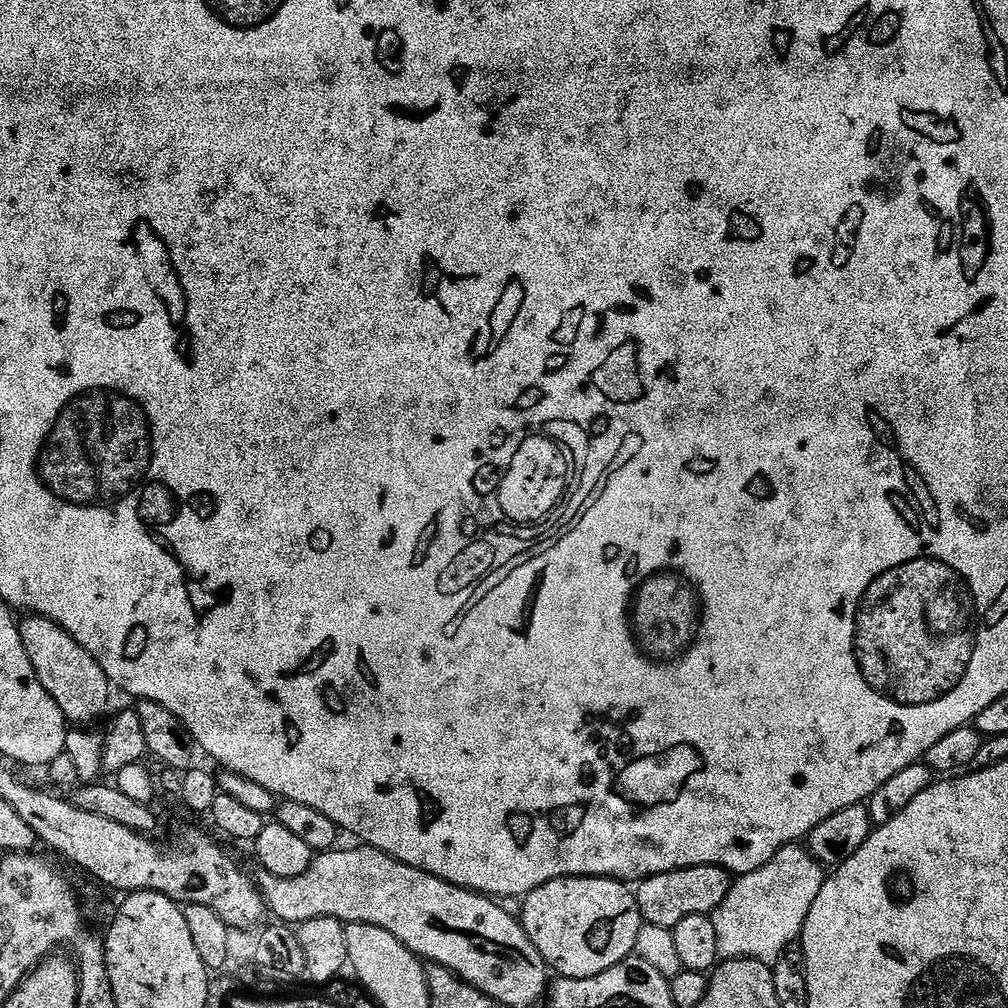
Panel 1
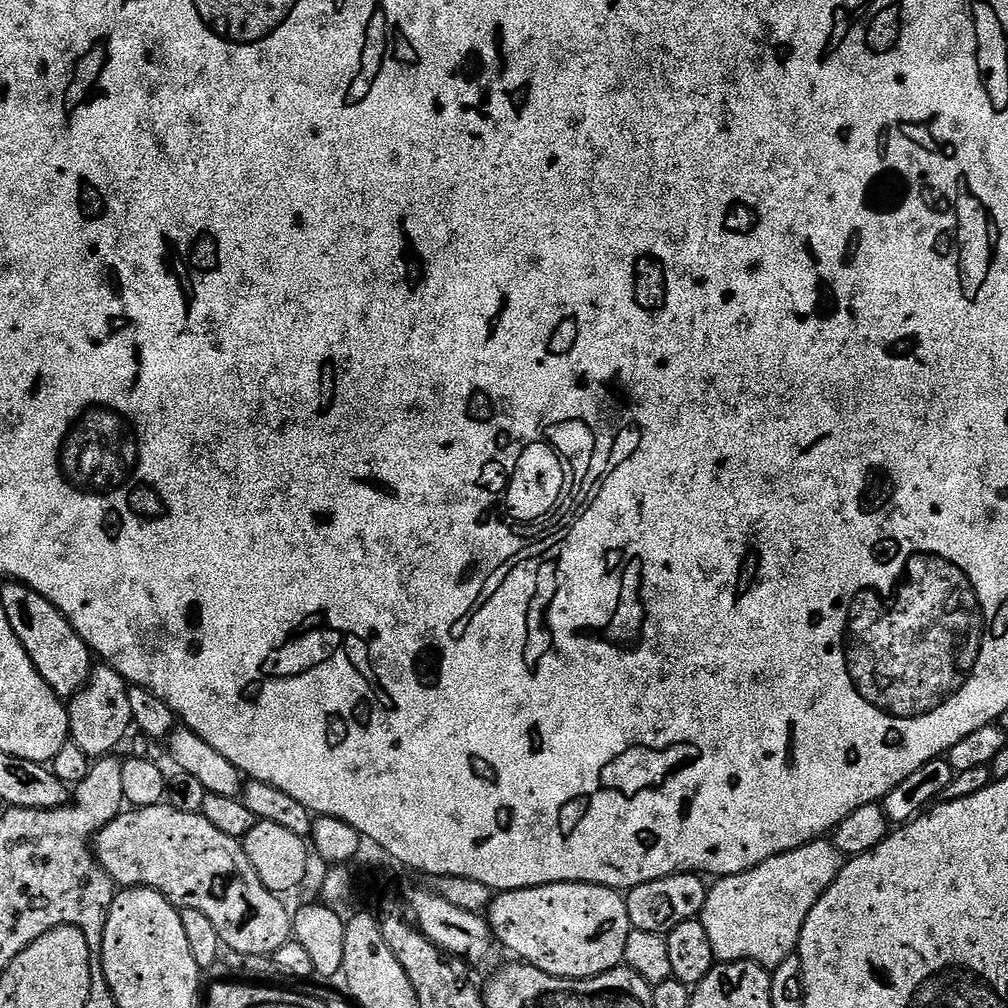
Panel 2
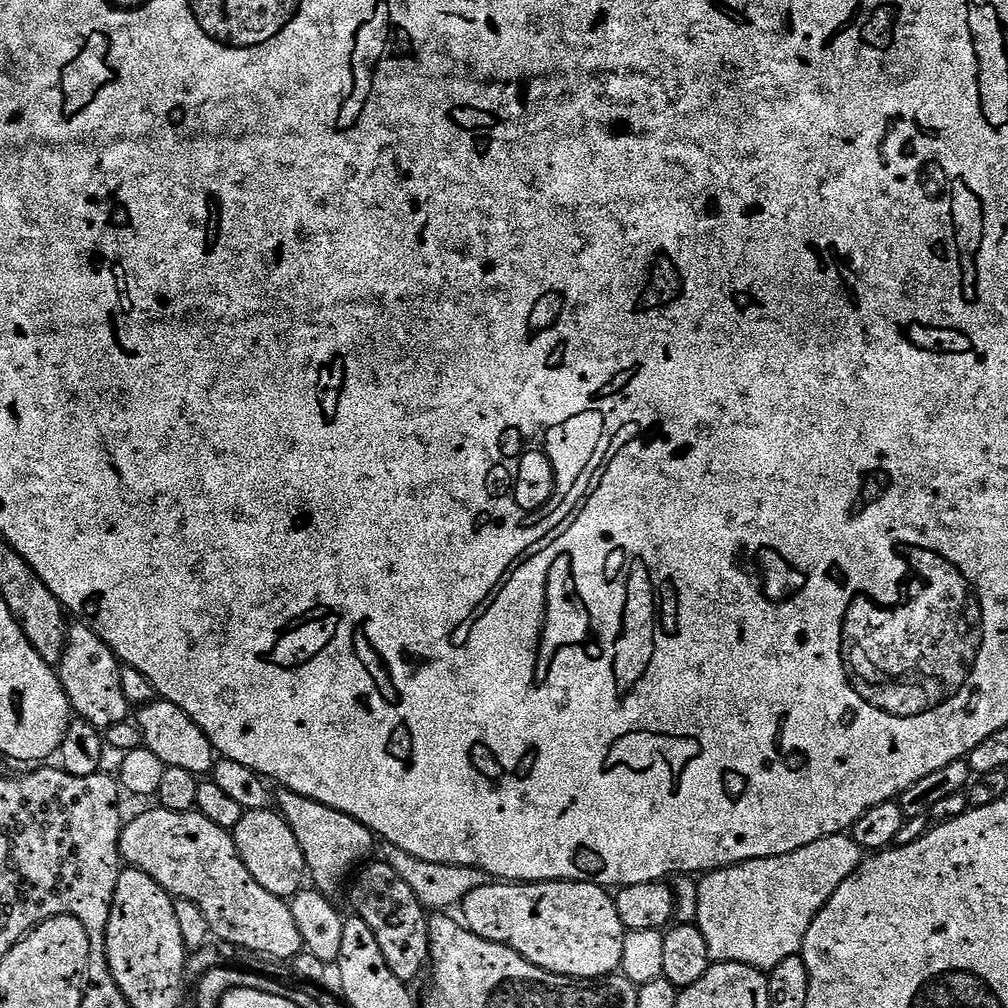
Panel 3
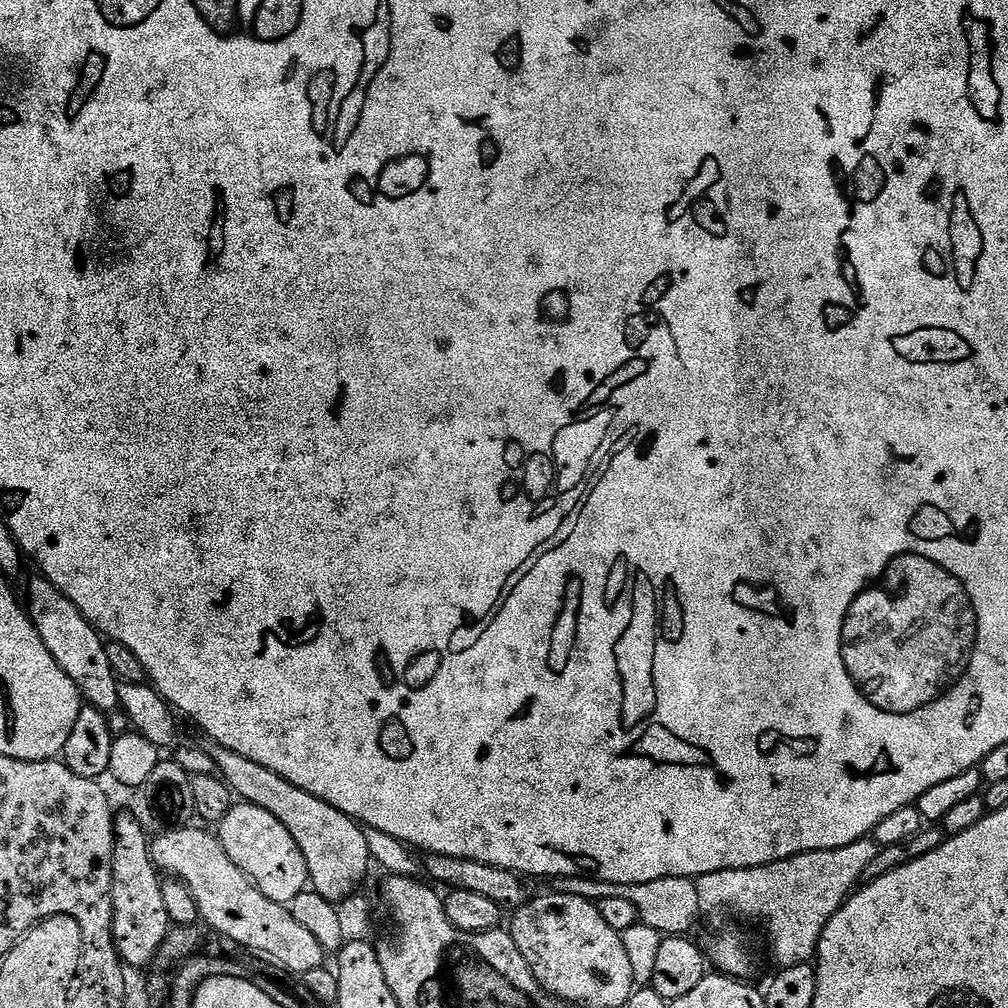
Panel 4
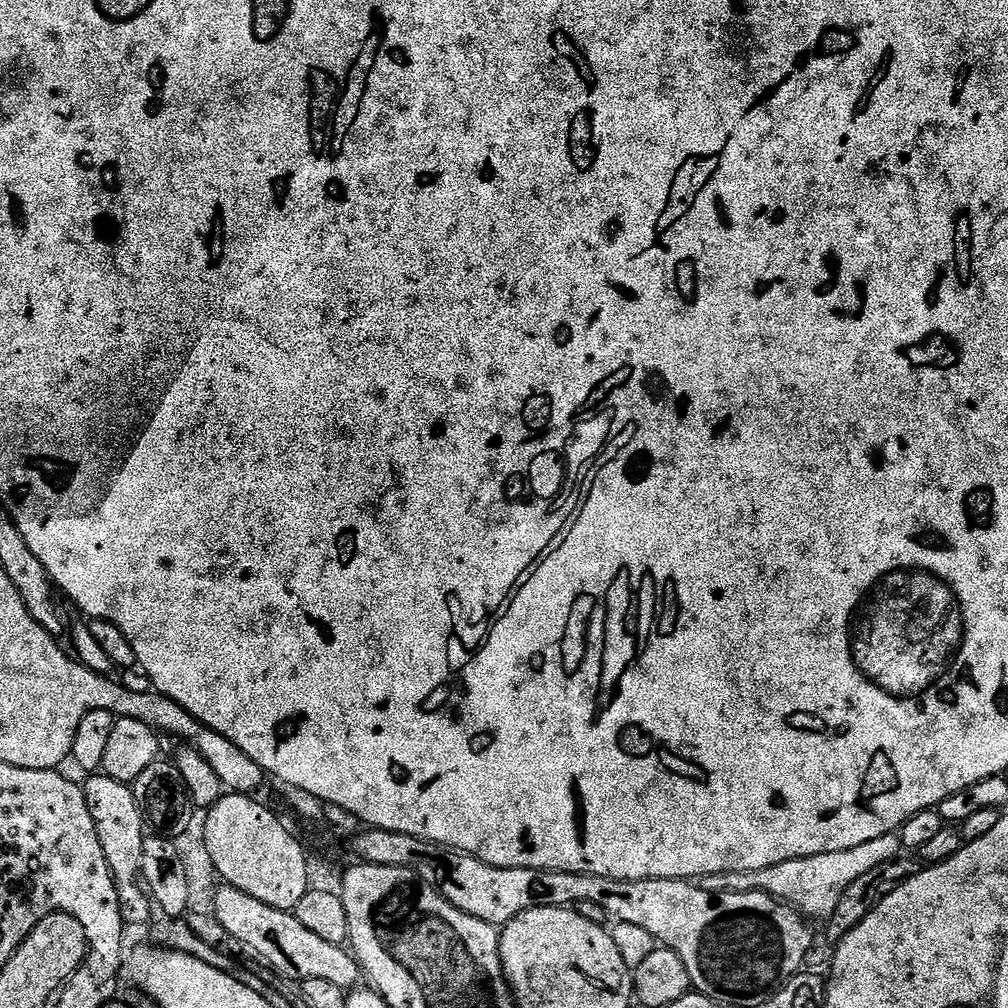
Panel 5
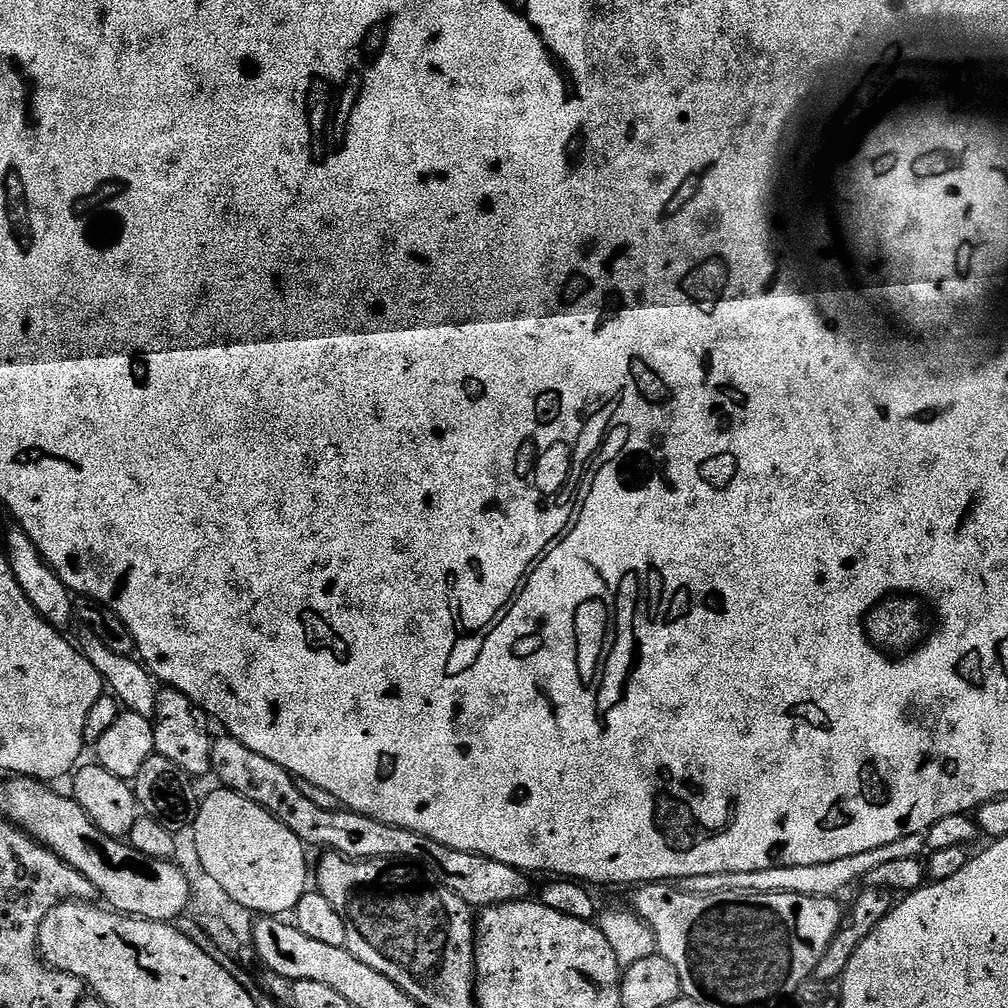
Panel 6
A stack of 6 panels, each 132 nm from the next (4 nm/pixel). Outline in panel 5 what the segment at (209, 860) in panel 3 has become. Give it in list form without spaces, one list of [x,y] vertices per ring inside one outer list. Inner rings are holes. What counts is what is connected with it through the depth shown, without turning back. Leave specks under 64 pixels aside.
[[[231,886],[217,887],[214,915],[248,952],[257,952],[270,967],[277,968],[282,975],[296,982],[322,978],[342,989],[352,990],[362,980],[362,969],[347,947],[325,942],[318,938],[318,934],[306,930],[292,912],[266,906],[266,902],[258,902],[258,898],[242,894],[242,890]]]

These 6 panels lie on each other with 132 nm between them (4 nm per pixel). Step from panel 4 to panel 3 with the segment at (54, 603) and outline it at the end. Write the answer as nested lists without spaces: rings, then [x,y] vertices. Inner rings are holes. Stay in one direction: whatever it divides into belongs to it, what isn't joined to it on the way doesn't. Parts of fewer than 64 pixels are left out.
[[[83,622],[68,625],[68,637],[64,653],[58,665],[60,685],[68,699],[68,705],[79,719],[90,722],[90,726],[107,730],[120,724],[130,716],[130,706],[126,702],[126,693],[122,691],[120,659],[94,634],[94,630]]]

